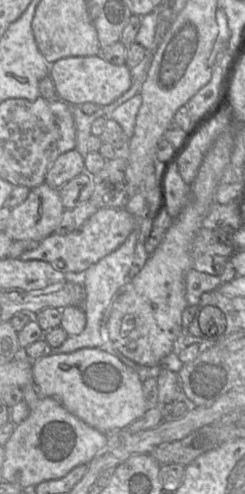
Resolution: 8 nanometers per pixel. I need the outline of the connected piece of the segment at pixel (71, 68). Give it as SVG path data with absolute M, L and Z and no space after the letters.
M101 55L66 57L51 66L50 77L55 85L58 98L69 105L87 102L105 106L123 95L131 87L131 69L126 65L114 65Z

